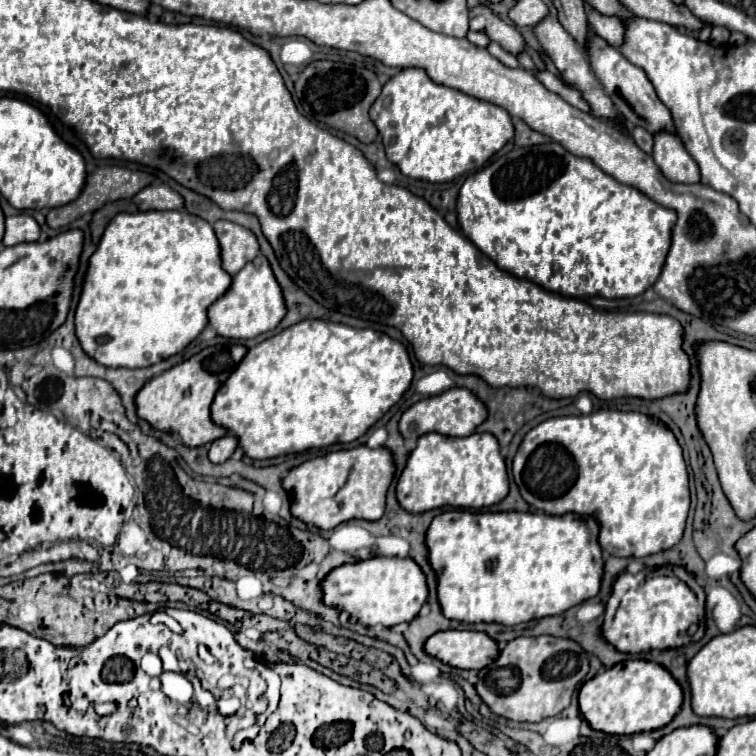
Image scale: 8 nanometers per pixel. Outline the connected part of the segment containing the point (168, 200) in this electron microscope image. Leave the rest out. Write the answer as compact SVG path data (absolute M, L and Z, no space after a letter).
M148 184L134 198L138 210L178 210L182 208L182 198L166 184Z

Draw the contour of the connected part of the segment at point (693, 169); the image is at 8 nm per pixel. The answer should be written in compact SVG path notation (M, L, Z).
M662 132L654 138L654 162L672 184L698 184L700 168L678 136Z

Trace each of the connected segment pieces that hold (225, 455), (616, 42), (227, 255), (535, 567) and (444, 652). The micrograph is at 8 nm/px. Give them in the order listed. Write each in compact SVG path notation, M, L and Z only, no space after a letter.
M226 434L226 436L218 438L218 440L214 440L210 444L210 450L208 450L208 460L216 462L216 464L226 462L230 458L230 454L236 450L236 444L238 442L236 442L236 438L232 434Z
M588 10L588 22L590 22L590 28L610 46L620 48L624 44L624 34L626 34L624 24L616 16L606 16L606 14L600 14L598 10Z
M218 220L214 224L214 232L220 240L220 256L222 256L222 268L230 274L236 276L236 272L254 260L258 256L258 242L248 232L246 228L228 222L228 220Z
M446 510L434 516L426 532L426 548L428 562L436 572L436 592L442 614L458 622L498 622L516 626L520 622L562 614L596 596L600 590L602 550L598 546L598 524L590 516Z
M474 630L436 632L426 640L424 650L440 662L464 670L480 670L498 656L496 642L488 634Z

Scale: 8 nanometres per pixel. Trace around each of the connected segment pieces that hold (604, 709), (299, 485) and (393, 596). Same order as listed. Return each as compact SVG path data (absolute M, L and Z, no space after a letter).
M626 660L584 682L578 692L578 704L590 728L606 734L626 736L666 726L680 710L682 688L660 664L646 660Z
M356 446L350 450L328 452L306 460L292 468L282 480L282 488L290 498L290 512L304 524L314 524L320 530L330 530L340 522L362 518L378 520L384 514L386 490L394 476L394 462L386 448Z
M372 556L354 564L342 564L330 570L322 582L322 604L336 608L338 612L348 612L364 626L394 626L400 622L410 622L428 596L426 576L412 558L386 558Z

